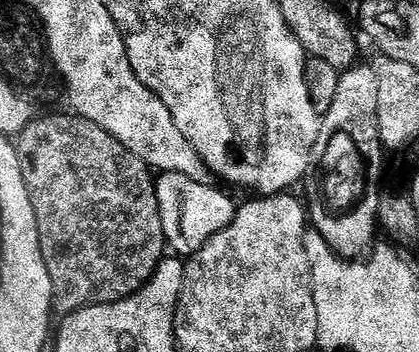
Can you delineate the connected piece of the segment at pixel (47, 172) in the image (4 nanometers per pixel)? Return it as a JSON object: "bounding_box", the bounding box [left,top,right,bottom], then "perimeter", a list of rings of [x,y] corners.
{"bounding_box":[16,115,168,315],"perimeter":[[[79,115],[72,117],[42,117],[31,121],[22,134],[17,138],[16,146],[19,155],[25,162],[25,173],[27,187],[30,188],[31,198],[34,200],[35,211],[39,219],[39,227],[42,231],[43,254],[46,257],[50,277],[54,281],[54,304],[53,308],[62,315],[79,313],[93,305],[107,305],[116,303],[120,299],[130,297],[133,293],[139,293],[143,287],[150,282],[158,264],[167,256],[168,246],[164,235],[164,223],[160,217],[160,203],[158,202],[158,186],[155,174],[150,164],[144,160],[139,153],[134,153],[125,145],[120,143],[104,127],[89,121],[88,118]]]}

